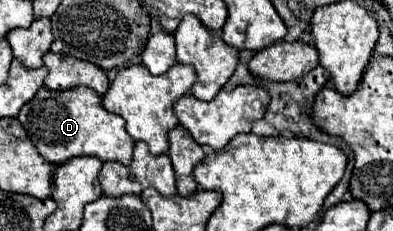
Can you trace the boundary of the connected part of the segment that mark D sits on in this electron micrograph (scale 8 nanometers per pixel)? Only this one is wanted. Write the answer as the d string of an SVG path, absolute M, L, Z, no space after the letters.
M86 87L70 89L70 91L50 91L42 89L30 103L26 103L18 115L22 127L26 127L30 141L36 145L40 155L52 165L62 165L70 157L90 155L102 161L118 161L128 165L132 159L134 141L126 135L122 119L118 115L110 115L98 95Z

